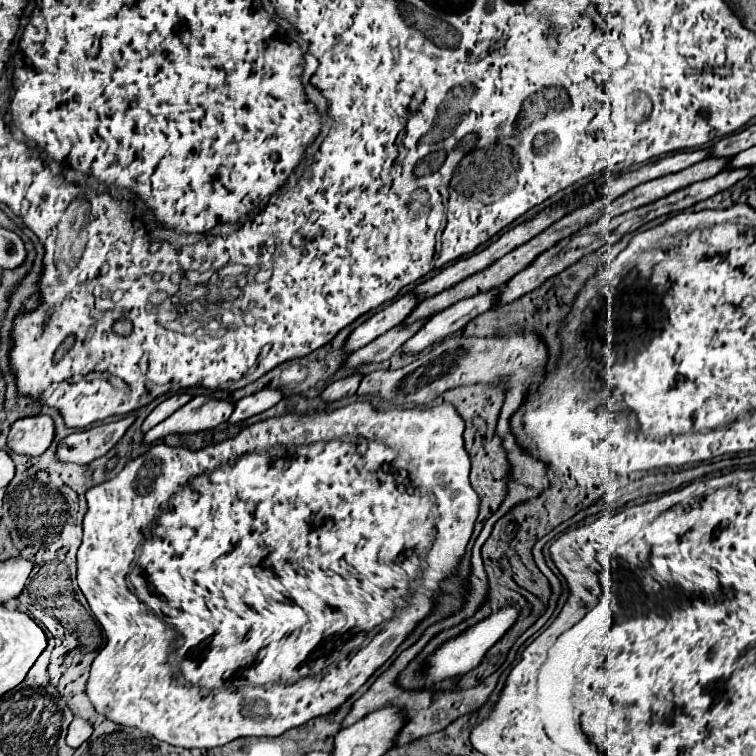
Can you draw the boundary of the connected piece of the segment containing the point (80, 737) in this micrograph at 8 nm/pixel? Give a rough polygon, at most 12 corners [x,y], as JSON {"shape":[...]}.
{"shape":[[74,718],[66,744],[78,748],[92,734],[92,726]]}

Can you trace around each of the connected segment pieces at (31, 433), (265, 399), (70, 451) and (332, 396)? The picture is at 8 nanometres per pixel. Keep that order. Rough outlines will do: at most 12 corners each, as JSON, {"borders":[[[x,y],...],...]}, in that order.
{"borders":[[[42,414],[14,422],[8,446],[40,456],[54,440],[54,420]],[[278,388],[236,402],[228,422],[244,422],[272,408],[284,394]],[[128,414],[110,424],[72,432],[56,454],[88,464],[104,456],[132,426]],[[360,372],[336,380],[320,394],[322,400],[340,400],[356,394]]]}

